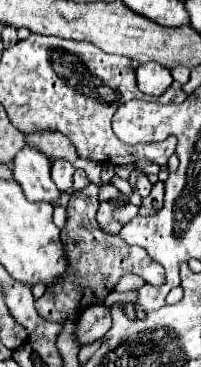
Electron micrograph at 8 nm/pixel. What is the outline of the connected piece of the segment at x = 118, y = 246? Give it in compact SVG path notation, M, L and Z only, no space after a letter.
M89 183L85 189L73 193L69 199L69 219L65 229L61 231L69 267L65 271L67 275L59 277L59 281L49 285L45 295L35 301L37 313L43 319L63 323L67 315L79 315L83 309L87 309L87 305L101 303L113 291L119 277L125 273L139 273L139 277L143 277L151 285L163 283L163 267L157 261L151 261L151 257L147 257L143 249L125 245L125 241L119 235L107 237L103 231L99 231L99 225L95 221L95 213L99 209L97 195L99 187Z

